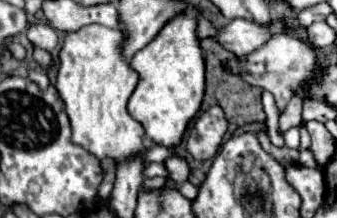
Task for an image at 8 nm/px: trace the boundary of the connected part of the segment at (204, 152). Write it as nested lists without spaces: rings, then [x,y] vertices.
[[[219,105],[209,107],[195,121],[195,127],[189,133],[187,151],[195,159],[211,159],[217,153],[225,131],[227,131],[227,119],[223,115],[223,109]]]

